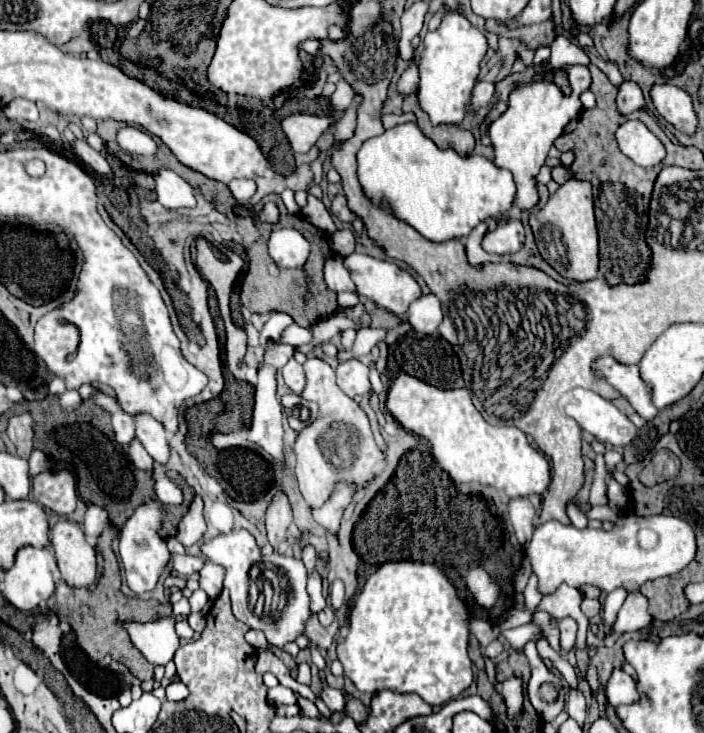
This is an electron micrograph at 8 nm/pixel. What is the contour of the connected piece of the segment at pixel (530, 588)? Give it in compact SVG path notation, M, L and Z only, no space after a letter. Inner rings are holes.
M527 582L527 586L525 586L525 604L527 604L527 608L535 612L539 602L541 602L541 594L537 592L537 582Z

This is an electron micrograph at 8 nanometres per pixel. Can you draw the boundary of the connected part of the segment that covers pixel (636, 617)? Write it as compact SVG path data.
M631 592L627 596L623 608L617 614L615 634L621 636L625 632L635 632L635 630L645 628L651 622L647 606L649 606L649 602L645 600L645 596L641 592Z

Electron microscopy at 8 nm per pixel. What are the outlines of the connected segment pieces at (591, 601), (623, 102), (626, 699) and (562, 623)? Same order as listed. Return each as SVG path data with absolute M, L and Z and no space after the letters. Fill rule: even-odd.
M583 598L581 610L585 612L587 618L593 618L593 616L597 616L601 612L601 602L597 598Z
M623 82L619 88L619 96L617 96L617 112L619 114L631 114L635 110L645 110L645 98L641 88L635 82Z
M613 670L609 684L607 684L607 700L613 706L639 702L639 692L637 692L635 680L625 670Z
M573 618L559 620L559 632L561 632L561 650L573 650L575 648L575 636L577 636L577 622Z

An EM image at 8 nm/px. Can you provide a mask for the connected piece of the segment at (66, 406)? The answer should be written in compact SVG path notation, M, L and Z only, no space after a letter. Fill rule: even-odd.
M67 390L67 392L63 392L63 394L59 396L59 404L61 404L61 408L63 408L65 412L73 412L73 410L79 408L79 404L81 404L81 396L79 396L79 392Z

